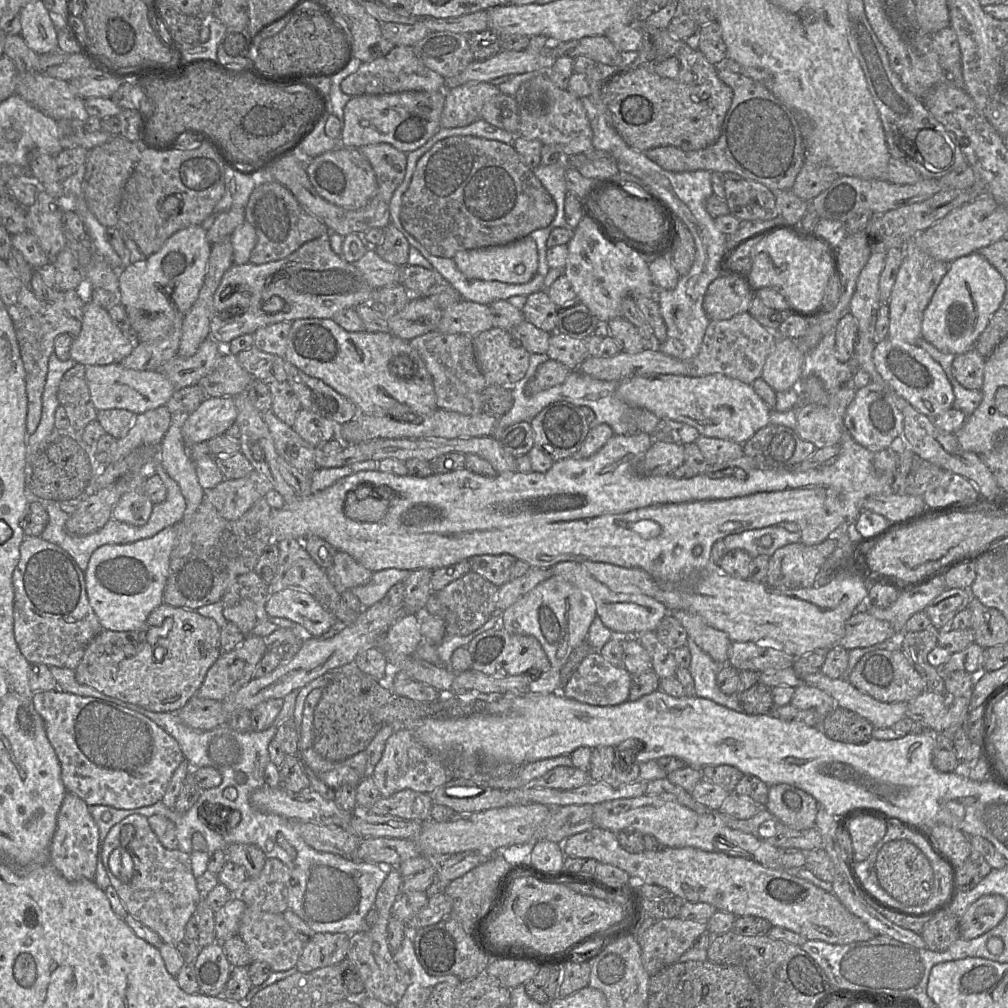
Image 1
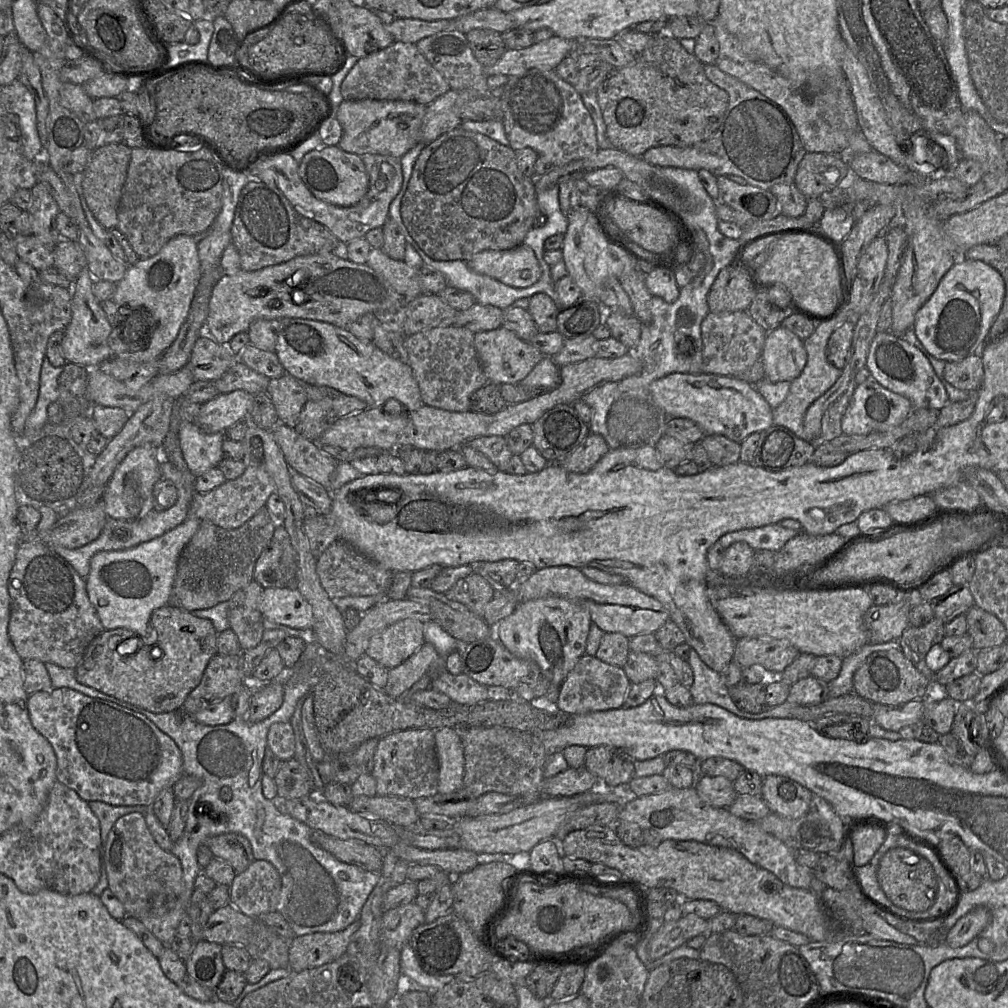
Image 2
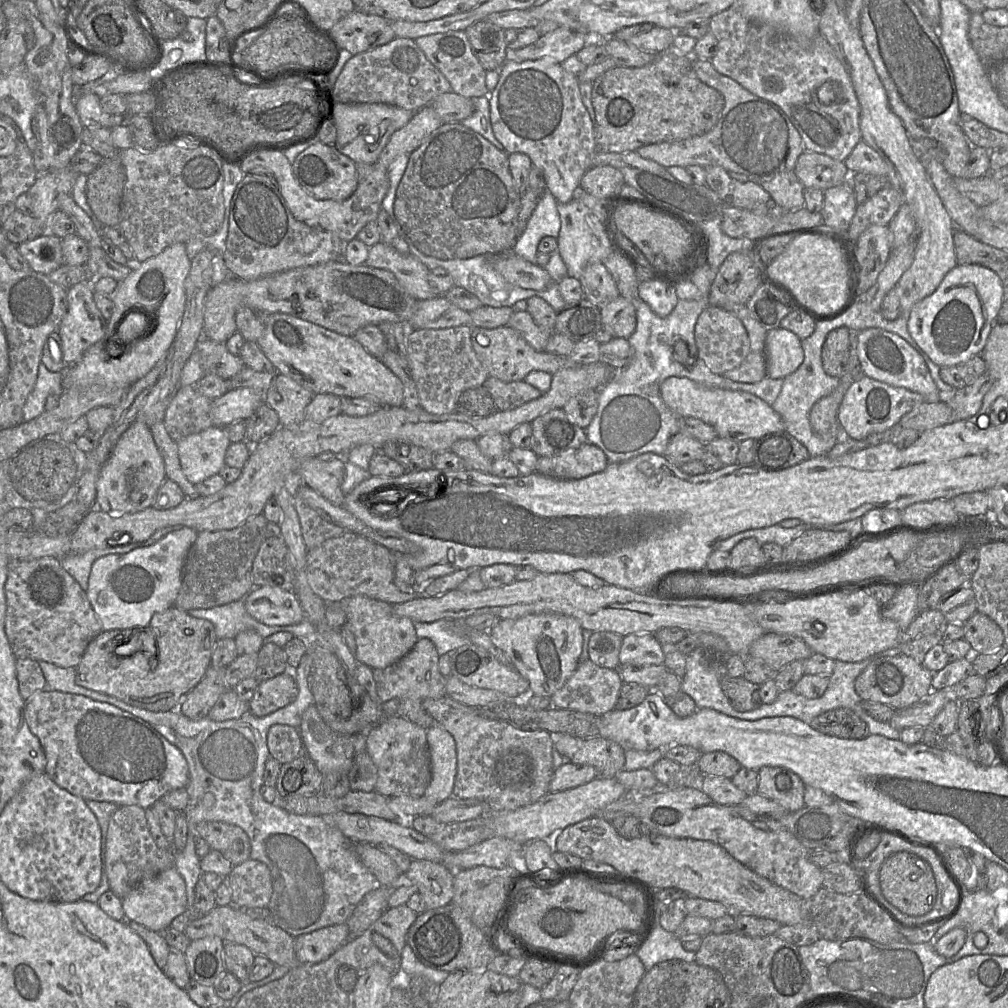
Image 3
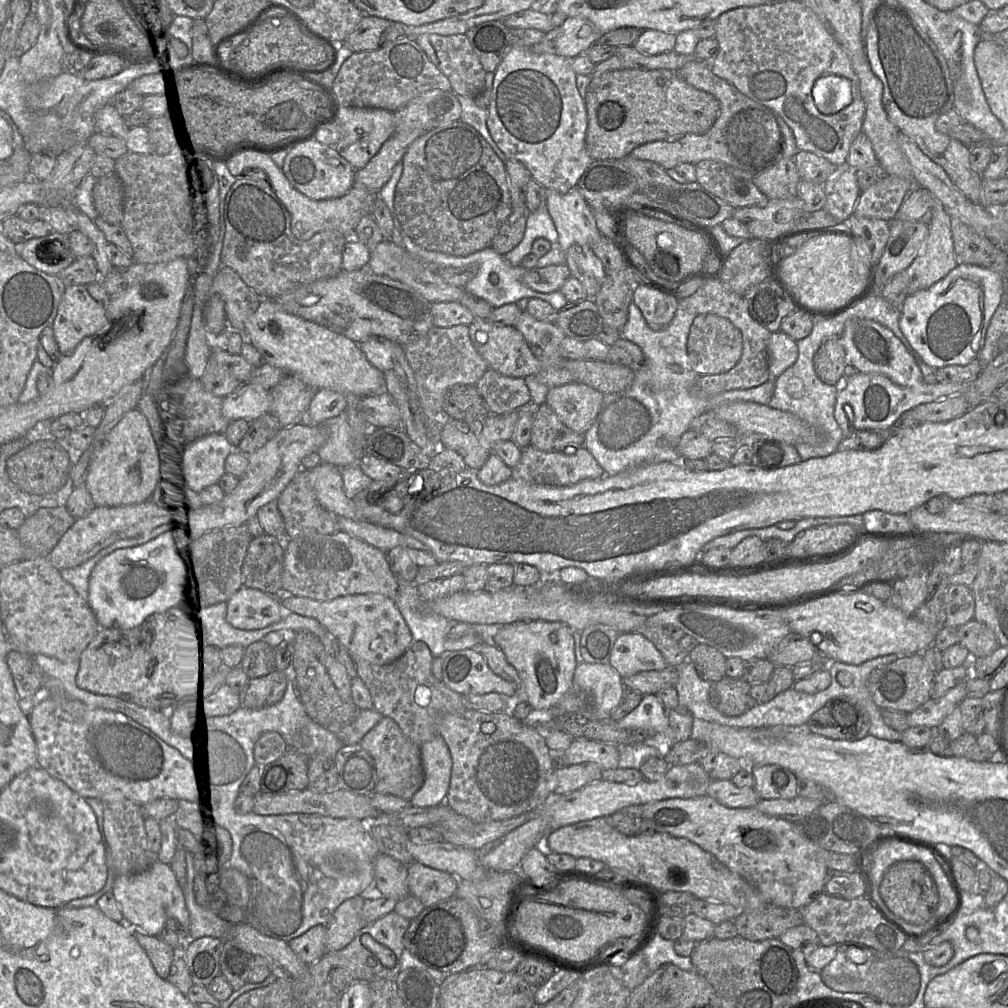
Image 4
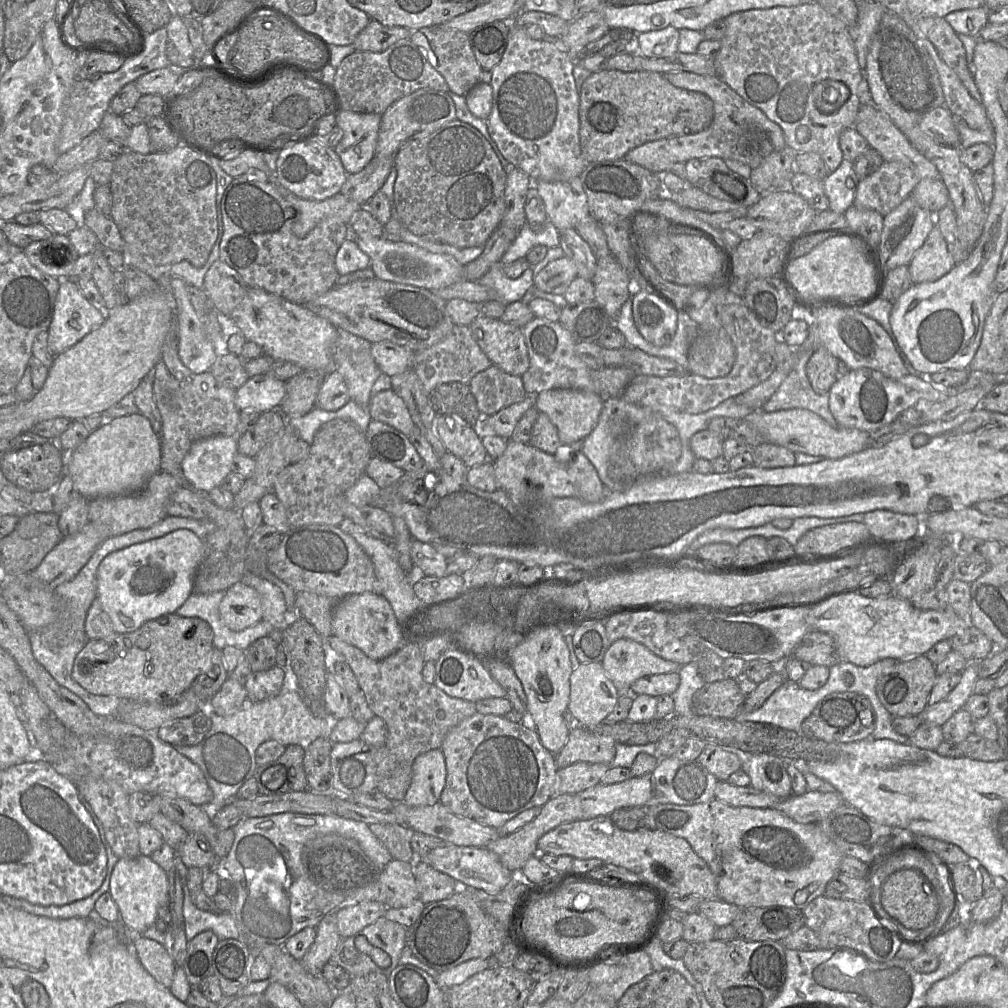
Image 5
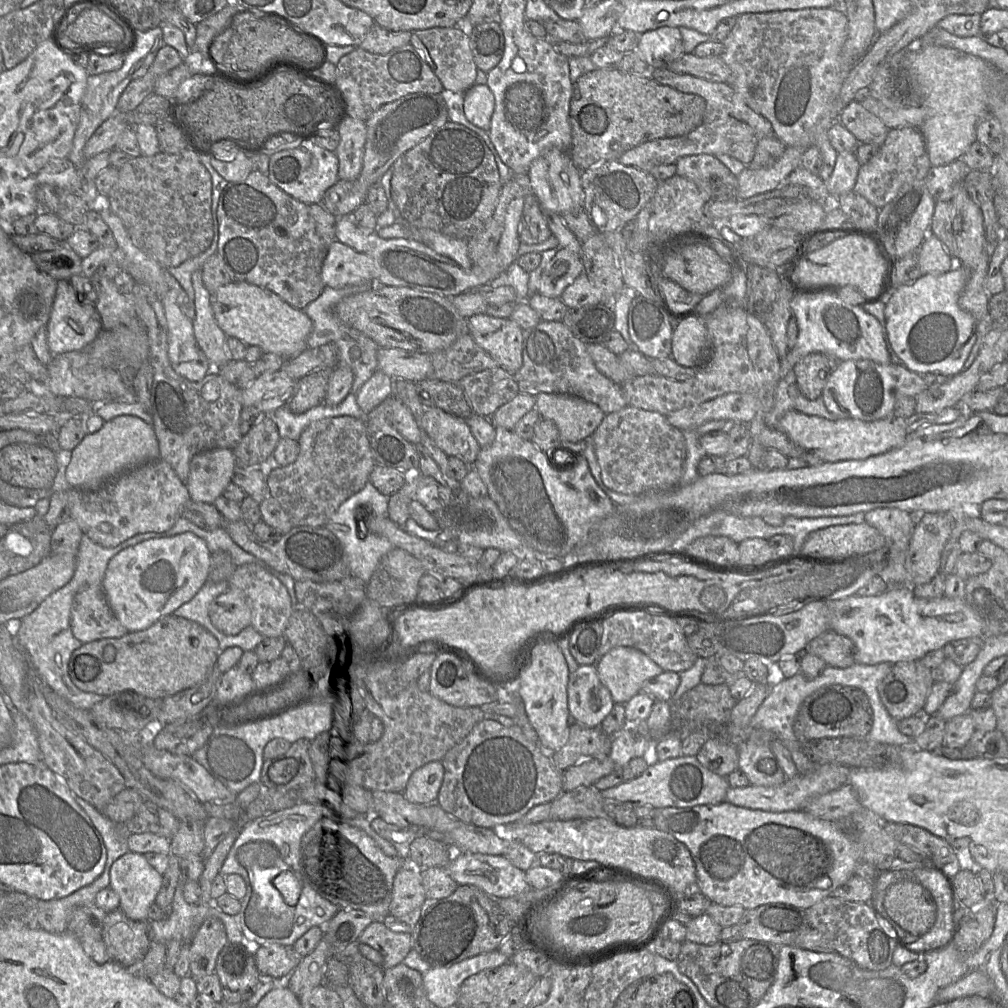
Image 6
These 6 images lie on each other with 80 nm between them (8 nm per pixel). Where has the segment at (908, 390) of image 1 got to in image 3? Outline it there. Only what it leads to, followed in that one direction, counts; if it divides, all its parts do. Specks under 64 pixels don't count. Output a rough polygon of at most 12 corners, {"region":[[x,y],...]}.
{"region":[[880,328],[858,332],[865,376],[921,394],[940,392],[923,357]]}

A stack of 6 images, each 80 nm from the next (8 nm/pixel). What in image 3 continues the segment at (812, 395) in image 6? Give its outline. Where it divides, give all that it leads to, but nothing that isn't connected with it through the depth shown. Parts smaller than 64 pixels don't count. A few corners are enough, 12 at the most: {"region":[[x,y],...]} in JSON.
{"region":[[840,327],[822,347],[823,369],[840,379],[850,356],[850,333]]}

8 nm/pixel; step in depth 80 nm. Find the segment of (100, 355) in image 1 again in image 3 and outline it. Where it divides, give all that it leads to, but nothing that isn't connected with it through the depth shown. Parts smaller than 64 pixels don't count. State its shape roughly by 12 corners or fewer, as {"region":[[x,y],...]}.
{"region":[[92,282],[67,294],[57,330],[65,368],[103,339]]}

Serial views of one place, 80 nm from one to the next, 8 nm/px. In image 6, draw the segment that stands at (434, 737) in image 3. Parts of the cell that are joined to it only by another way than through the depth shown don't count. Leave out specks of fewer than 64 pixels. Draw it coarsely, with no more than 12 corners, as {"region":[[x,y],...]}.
{"region":[[432,761],[412,773],[403,791],[412,803],[437,801],[445,769]]}

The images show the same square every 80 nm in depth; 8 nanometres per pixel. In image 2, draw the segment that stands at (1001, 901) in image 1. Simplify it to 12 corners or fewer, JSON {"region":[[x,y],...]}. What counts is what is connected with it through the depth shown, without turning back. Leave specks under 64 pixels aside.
{"region":[[977,906],[957,920],[944,942],[968,944],[990,923],[991,913]]}

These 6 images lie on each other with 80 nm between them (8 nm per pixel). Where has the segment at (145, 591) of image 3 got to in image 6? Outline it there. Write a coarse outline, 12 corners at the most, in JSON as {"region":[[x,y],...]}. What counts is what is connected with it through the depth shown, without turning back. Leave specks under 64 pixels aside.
{"region":[[191,532],[112,557],[102,588],[128,633],[145,630],[208,581]]}

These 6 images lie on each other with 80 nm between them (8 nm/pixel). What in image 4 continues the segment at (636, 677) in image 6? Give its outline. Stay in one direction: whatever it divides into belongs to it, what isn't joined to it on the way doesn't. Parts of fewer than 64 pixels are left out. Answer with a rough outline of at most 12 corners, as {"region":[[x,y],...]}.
{"region":[[637,632],[618,635],[609,665],[622,679],[672,668]]}

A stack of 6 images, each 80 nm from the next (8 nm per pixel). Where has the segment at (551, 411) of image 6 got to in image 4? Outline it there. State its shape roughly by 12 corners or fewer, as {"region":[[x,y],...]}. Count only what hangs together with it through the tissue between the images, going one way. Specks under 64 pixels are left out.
{"region":[[582,383],[550,388],[545,404],[585,434],[603,394]]}

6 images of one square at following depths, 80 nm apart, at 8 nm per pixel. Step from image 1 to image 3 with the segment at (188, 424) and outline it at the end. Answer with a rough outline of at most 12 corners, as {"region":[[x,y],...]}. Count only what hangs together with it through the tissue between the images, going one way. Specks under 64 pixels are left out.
{"region":[[230,389],[212,402],[213,424],[247,420],[263,402],[254,389]]}

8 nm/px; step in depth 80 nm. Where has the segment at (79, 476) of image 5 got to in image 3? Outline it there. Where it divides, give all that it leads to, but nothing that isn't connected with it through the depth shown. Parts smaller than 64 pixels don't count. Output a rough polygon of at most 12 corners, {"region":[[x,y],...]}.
{"region":[[137,418],[100,470],[94,508],[152,507],[165,479],[150,428]]}

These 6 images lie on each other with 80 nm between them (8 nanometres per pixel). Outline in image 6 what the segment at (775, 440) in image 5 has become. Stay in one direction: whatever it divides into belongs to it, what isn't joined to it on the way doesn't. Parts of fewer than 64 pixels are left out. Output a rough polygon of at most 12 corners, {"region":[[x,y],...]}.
{"region":[[798,411],[778,428],[829,463],[903,446],[895,417],[835,422]]}

